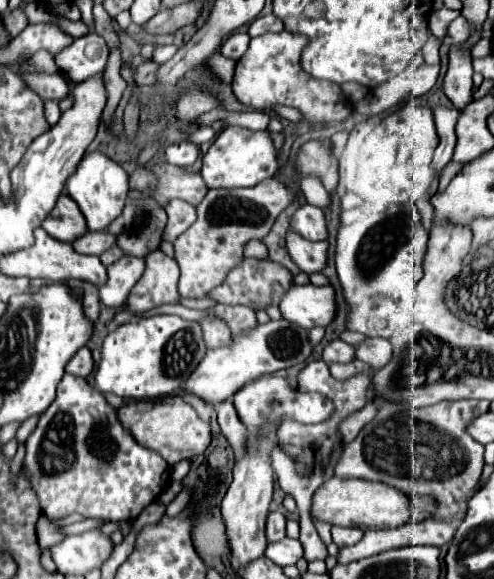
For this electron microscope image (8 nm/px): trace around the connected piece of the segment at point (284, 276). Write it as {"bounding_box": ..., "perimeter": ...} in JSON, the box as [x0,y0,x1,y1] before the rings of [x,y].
{"bounding_box":[209,259,293,309],"perimeter":[[[245,259],[229,277],[219,285],[209,297],[213,297],[217,303],[227,303],[227,305],[249,305],[253,309],[263,309],[265,305],[277,305],[285,289],[293,283],[291,273],[281,267],[279,263],[273,263],[271,259],[267,261],[257,261],[257,259]]]}

